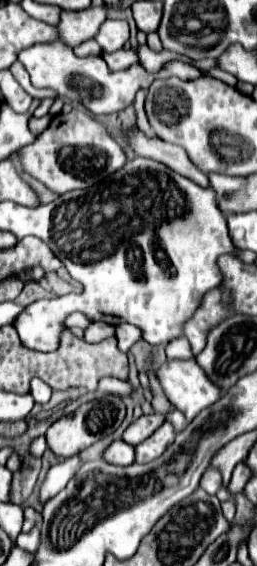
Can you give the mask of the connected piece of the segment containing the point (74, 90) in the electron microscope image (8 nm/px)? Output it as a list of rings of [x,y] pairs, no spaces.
[[[62,41],[52,43],[38,43],[24,51],[20,51],[18,61],[26,67],[26,71],[32,75],[34,87],[48,87],[58,93],[62,99],[80,101],[90,113],[94,115],[106,115],[126,109],[134,103],[134,97],[140,89],[148,89],[154,79],[168,79],[168,77],[180,77],[180,79],[196,79],[202,73],[182,61],[170,61],[160,71],[148,73],[140,63],[134,63],[132,67],[124,71],[112,73],[106,65],[106,61],[100,55],[88,55],[88,57],[76,57],[70,49],[70,45],[64,45]]]

